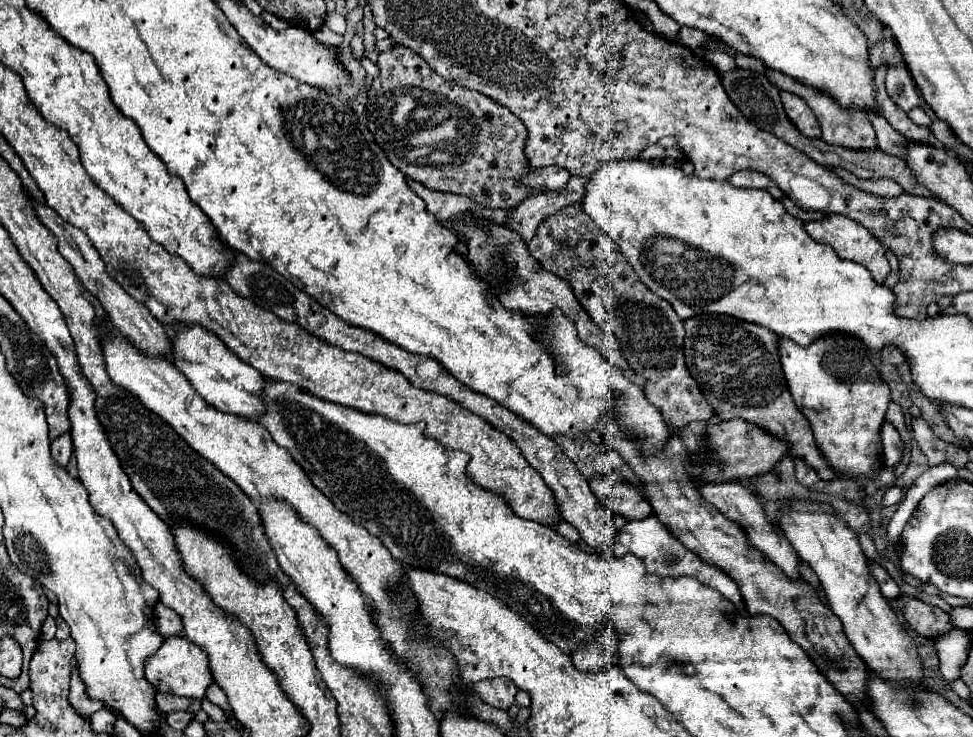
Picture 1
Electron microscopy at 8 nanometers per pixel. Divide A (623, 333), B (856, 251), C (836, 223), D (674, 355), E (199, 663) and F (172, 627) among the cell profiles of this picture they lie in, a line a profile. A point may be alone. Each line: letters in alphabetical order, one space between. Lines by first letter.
A D
B C
E
F

